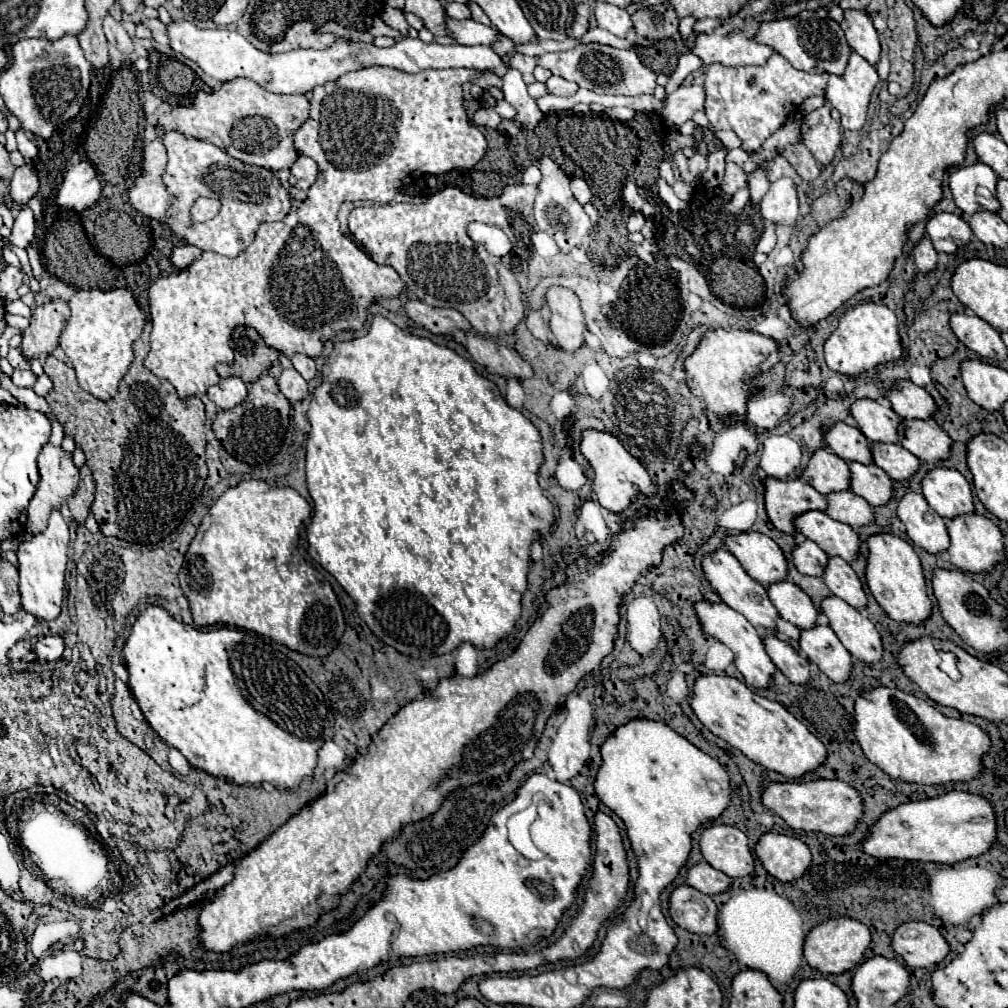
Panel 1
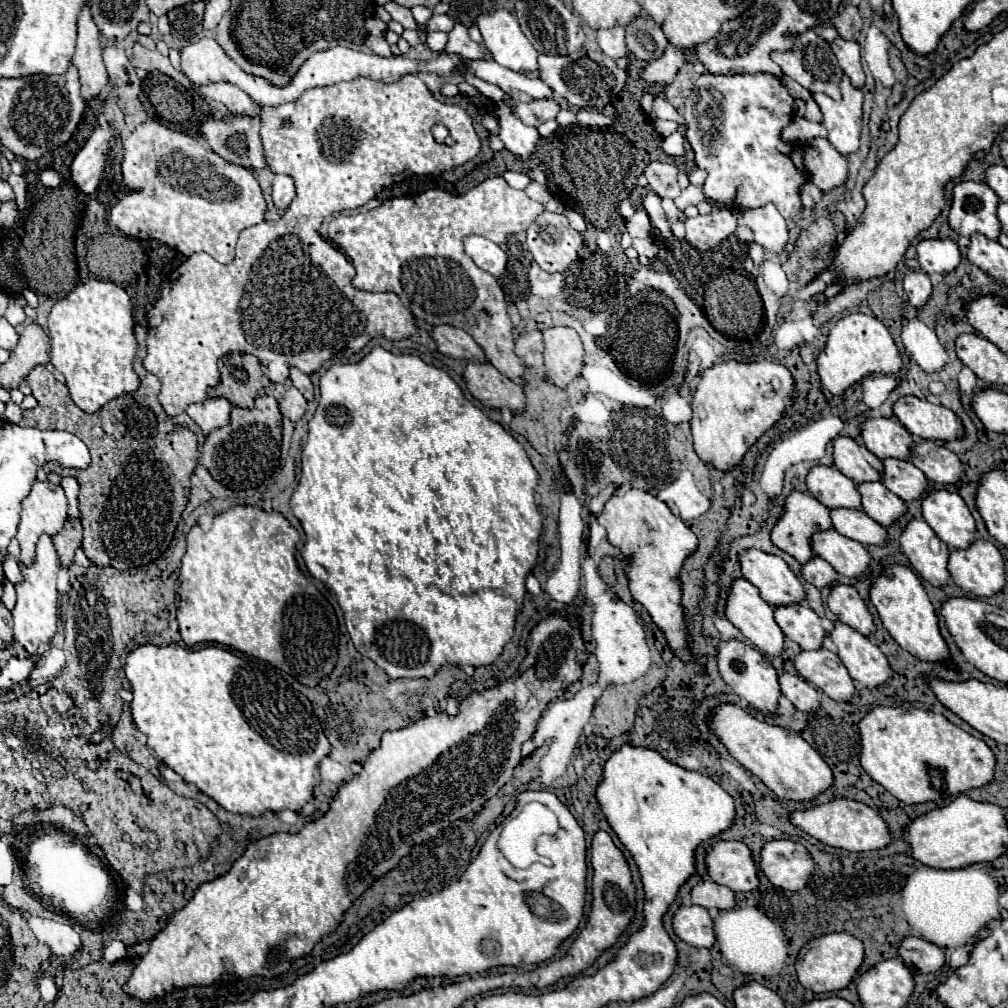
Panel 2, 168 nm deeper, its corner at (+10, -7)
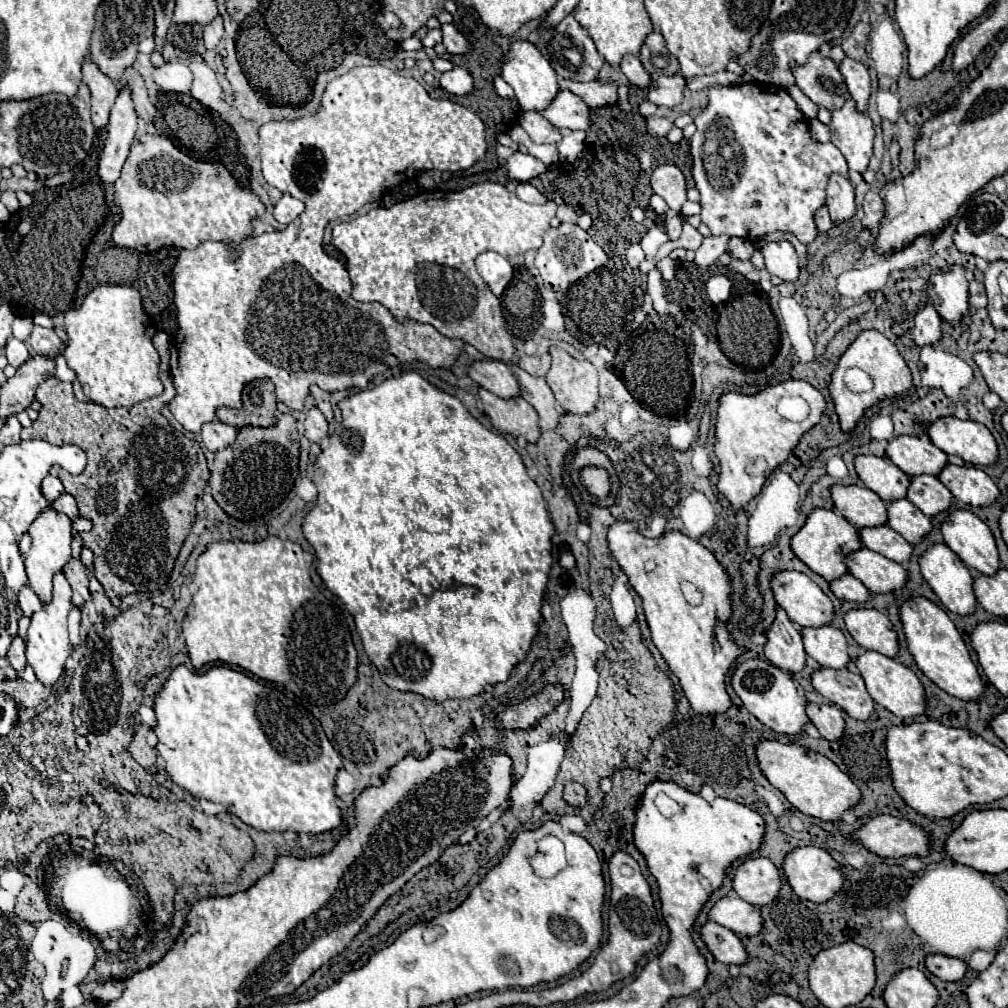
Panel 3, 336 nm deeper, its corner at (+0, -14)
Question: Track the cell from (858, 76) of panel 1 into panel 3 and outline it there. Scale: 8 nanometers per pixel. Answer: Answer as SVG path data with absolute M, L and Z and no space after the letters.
M849 98L843 108L831 112L831 142L845 156L849 170L863 174L873 156L873 122L867 114L855 108L855 102Z

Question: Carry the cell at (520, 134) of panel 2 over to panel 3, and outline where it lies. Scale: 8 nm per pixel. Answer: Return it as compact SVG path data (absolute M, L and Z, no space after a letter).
M515 152L509 160L507 160L507 174L511 180L515 182L529 182L533 178L537 178L539 174L543 174L547 168L543 166L543 162L539 162L537 158L533 158L531 154L521 154Z

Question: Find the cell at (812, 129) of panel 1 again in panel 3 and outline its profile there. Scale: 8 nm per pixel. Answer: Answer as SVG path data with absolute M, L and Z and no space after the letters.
M833 174L827 184L827 210L833 224L843 224L855 214L855 188L839 174Z

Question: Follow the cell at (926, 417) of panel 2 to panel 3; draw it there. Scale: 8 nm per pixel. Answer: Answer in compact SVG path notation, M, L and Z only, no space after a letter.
M947 416L947 418L939 418L937 422L933 422L927 428L927 434L939 450L943 450L945 454L959 456L973 466L993 466L999 460L999 444L997 444L995 436L987 430L985 424L979 424L979 422L973 422L973 420L963 422L955 416Z

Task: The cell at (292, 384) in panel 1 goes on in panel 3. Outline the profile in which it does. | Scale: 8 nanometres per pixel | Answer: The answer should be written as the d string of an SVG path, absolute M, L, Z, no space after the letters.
M311 408L307 412L303 426L305 426L305 436L309 438L309 442L315 442L315 444L319 444L323 438L327 438L331 434L325 416L317 408Z

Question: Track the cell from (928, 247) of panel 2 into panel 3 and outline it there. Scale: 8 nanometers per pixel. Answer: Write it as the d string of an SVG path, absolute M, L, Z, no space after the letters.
M953 266L945 272L937 272L929 280L929 302L935 306L939 318L951 326L959 326L969 312L967 272L961 266Z

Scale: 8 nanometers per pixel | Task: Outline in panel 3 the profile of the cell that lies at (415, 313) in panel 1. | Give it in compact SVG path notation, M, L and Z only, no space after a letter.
M483 360L473 362L469 368L469 376L485 390L493 392L499 398L515 398L519 396L519 380L513 370L499 360Z

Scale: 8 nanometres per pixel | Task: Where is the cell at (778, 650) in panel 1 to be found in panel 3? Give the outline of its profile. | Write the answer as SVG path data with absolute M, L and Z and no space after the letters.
M813 702L807 704L807 716L809 720L817 726L817 730L821 732L821 736L829 742L843 738L845 732L845 720L841 716L841 710L837 706L825 704L825 706L817 706Z

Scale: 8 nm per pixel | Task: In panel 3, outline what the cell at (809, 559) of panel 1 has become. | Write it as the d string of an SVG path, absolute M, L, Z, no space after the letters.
M845 574L833 580L831 590L839 600L849 600L849 602L869 602L871 600L871 592L867 590L867 586L851 574Z

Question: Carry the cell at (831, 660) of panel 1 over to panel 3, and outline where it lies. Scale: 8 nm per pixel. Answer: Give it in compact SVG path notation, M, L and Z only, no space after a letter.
M817 670L813 672L813 688L855 720L867 720L875 710L875 702L867 694L863 678L849 670Z

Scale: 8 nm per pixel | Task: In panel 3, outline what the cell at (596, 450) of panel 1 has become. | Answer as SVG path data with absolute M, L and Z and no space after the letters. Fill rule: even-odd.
M617 522L609 528L609 550L613 552L615 560L623 568L623 572L629 576L629 584L643 598L643 610L645 610L645 616L647 616L647 622L651 628L651 638L657 646L657 650L663 654L669 668L679 678L679 682L685 690L685 696L691 702L693 712L699 716L725 714L731 706L731 698L725 692L725 674L733 666L735 658L739 658L745 652L745 648L739 646L737 642L733 642L725 628L709 628L707 624L693 624L693 622L713 622L713 620L731 618L733 610L731 610L729 594L733 588L731 588L731 580L729 580L729 574L725 572L725 568L697 540L683 536L681 532L667 532L659 538L645 538L637 532L635 522ZM645 560L655 560L655 564L657 564L655 572L645 572L645 568L643 568ZM681 582L691 582L697 588L697 592L701 594L701 604L693 606L685 600L685 596L681 592Z

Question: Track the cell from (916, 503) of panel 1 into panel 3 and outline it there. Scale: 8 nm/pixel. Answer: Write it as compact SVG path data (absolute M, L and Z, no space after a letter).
M935 544L931 546L919 560L921 566L921 574L927 580L927 584L933 588L933 592L937 594L937 598L941 600L941 604L961 616L973 614L977 608L977 598L973 592L973 576L969 572L969 568L957 558L955 552L951 552L951 548L947 544Z

